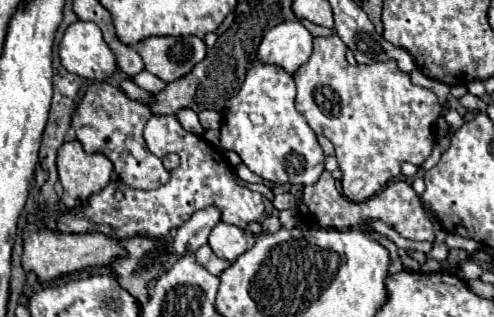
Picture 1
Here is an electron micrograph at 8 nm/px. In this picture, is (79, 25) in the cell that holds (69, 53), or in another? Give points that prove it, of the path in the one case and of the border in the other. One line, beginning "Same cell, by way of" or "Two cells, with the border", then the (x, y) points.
Same cell, by way of (78, 39)

